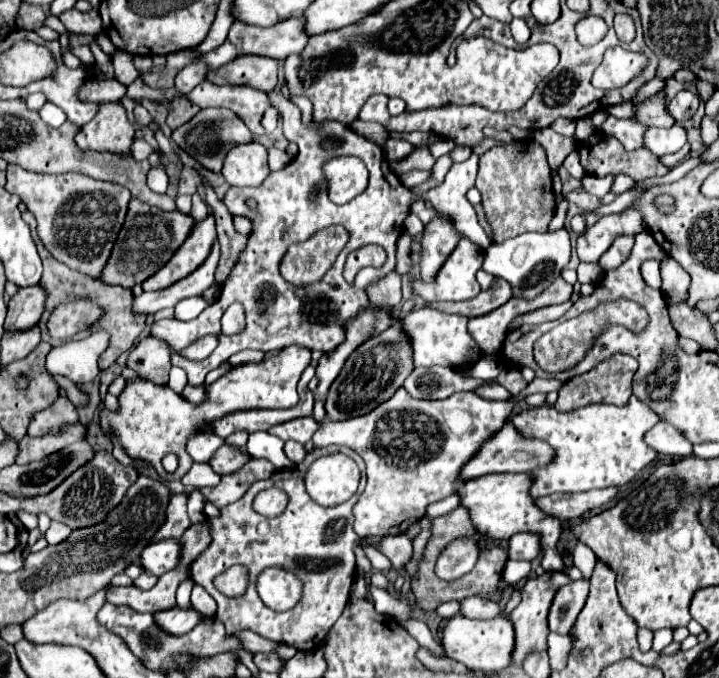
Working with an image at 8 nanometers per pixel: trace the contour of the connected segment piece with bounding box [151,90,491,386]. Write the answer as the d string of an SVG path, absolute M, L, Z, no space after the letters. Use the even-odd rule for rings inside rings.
M277 90L269 92L268 95L271 98L271 106L281 112L283 136L289 142L295 142L299 146L295 160L289 162L283 170L271 172L271 176L259 188L229 188L227 190L227 196L223 198L225 206L229 208L229 212L233 216L245 216L251 220L251 234L247 236L245 250L239 254L239 260L235 262L229 278L221 284L219 298L209 308L205 308L195 320L181 322L181 320L169 318L169 320L155 322L151 328L153 336L163 338L167 344L173 346L173 350L175 350L173 366L183 368L187 372L189 384L193 384L193 386L203 384L205 376L211 370L215 370L217 366L221 366L225 360L229 360L231 354L247 350L247 348L261 350L261 352L275 352L285 346L299 344L299 346L305 346L311 350L333 352L339 344L343 344L347 320L351 320L353 316L357 316L357 312L363 312L369 306L365 286L371 284L371 280L355 280L353 286L349 286L345 282L343 266L345 266L347 254L353 250L359 250L365 244L383 246L387 252L387 262L379 270L373 268L373 280L381 280L381 276L387 276L389 272L393 272L395 264L397 264L397 260L395 260L397 240L403 232L403 222L411 212L411 206L417 200L423 200L423 202L429 200L435 206L437 214L451 218L453 226L461 238L473 240L473 244L477 244L483 250L491 244L491 238L485 234L485 230L477 222L477 214L475 214L473 206L465 198L465 192L469 188L473 188L473 184L475 184L475 174L477 174L477 164L479 164L477 154L473 154L463 164L453 164L453 168L447 172L445 180L439 186L435 186L419 196L419 194L411 192L407 186L403 186L401 180L389 170L389 164L387 164L387 158L385 158L381 146L377 146L375 142L353 132L347 124L341 124L335 120L321 122L321 124L313 122L309 126L303 126L301 110L295 104L291 104ZM329 134L339 136L343 140L343 146L337 150L321 150L319 142ZM333 156L357 156L357 158L365 160L365 166L369 168L369 188L361 196L355 196L351 202L347 202L343 206L333 204L325 196L325 190L321 192L317 202L311 204L309 192L317 184L325 182L321 164L325 164L325 160L331 160ZM247 198L255 198L259 208L247 210L247 206L245 206ZM333 224L341 224L347 228L349 244L341 250L341 254L333 262L331 270L321 278L319 284L309 284L309 288L295 288L293 284L285 282L285 278L279 272L279 264L281 264L287 248L291 244L307 240L309 236L313 236L313 232L319 232L321 228L327 228ZM233 302L243 304L245 314L247 314L247 326L239 334L225 336L225 334L221 334L221 316ZM207 334L215 334L219 344L205 360L195 362L195 360L189 360L179 354L183 348L187 348L197 338L203 338Z

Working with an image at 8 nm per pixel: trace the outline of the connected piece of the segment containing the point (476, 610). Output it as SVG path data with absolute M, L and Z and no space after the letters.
M469 596L467 600L461 602L461 614L465 614L467 618L479 618L479 620L491 620L501 616L501 608L499 604L495 604L489 598L483 596Z

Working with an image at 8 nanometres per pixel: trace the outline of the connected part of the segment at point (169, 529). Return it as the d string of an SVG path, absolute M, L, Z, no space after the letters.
M175 494L169 504L167 520L157 530L153 540L157 542L161 538L181 538L189 526L191 526L191 520L187 516L187 494Z

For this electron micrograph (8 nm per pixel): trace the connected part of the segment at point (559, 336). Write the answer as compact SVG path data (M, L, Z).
M619 298L619 300L613 300L613 302L605 302L605 304L599 304L596 309L577 316L577 322L575 322L575 318L565 320L563 324L553 328L551 332L543 334L533 346L533 356L535 356L535 362L539 364L539 368L543 368L545 372L551 372L551 374L563 372L563 370L569 370L569 368L577 366L585 358L585 352L589 352L589 348L593 348L593 340L607 326L623 324L625 328L629 328L633 332L641 332L647 322L649 322L647 312L633 300Z

